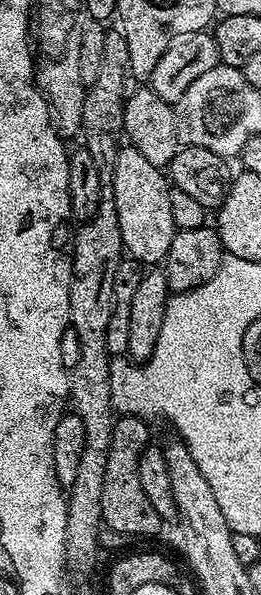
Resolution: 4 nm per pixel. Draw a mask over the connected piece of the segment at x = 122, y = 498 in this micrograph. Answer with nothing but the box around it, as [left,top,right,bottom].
[101,415,163,536]

